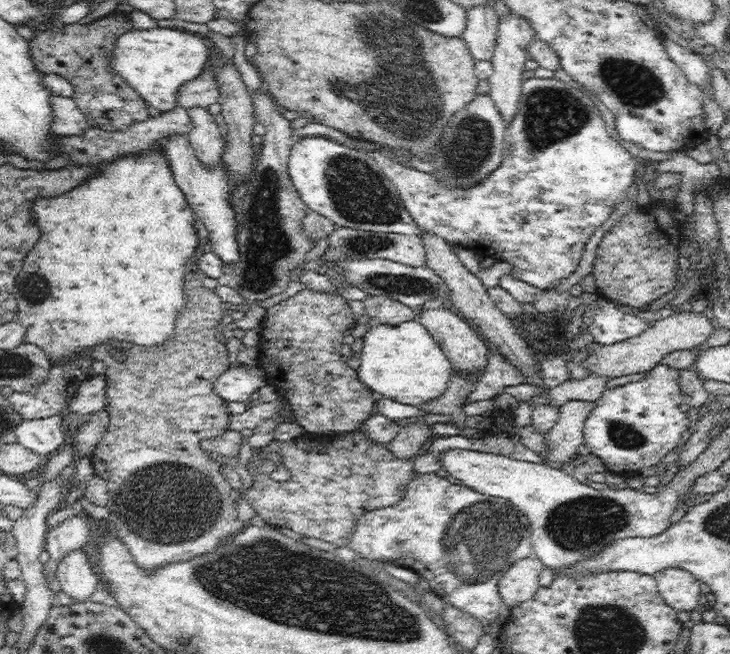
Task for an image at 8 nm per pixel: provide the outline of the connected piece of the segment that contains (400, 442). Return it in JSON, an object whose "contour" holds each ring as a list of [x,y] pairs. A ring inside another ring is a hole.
{"contour":[[[428,422],[410,423],[400,427],[397,436],[386,446],[398,459],[413,459],[427,447],[430,434]]]}

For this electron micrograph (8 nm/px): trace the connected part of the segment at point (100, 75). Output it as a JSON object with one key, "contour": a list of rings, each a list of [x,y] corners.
{"contour":[[[112,11],[92,24],[68,24],[61,29],[49,29],[29,40],[30,54],[39,72],[61,74],[74,87],[73,100],[84,113],[88,127],[100,127],[107,131],[124,130],[134,122],[148,120],[148,106],[142,96],[131,88],[126,79],[112,69],[114,46],[126,32],[134,29],[129,15]]]}

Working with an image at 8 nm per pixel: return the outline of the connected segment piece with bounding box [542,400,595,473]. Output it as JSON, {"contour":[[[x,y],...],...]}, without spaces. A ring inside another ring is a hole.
{"contour":[[[569,400],[559,407],[557,423],[547,432],[546,439],[549,452],[542,458],[555,462],[562,462],[566,466],[563,470],[572,473],[574,466],[571,458],[583,444],[583,428],[595,402],[584,400]]]}

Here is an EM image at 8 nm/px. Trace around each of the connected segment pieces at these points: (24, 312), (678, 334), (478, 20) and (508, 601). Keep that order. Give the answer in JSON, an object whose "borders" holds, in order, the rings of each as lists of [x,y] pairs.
{"borders":[[[[148,150],[144,154],[128,154],[116,163],[103,163],[100,165],[100,172],[96,172],[96,176],[92,176],[84,186],[78,186],[78,188],[54,198],[40,196],[40,198],[36,198],[32,208],[42,236],[40,236],[38,244],[28,252],[24,270],[20,272],[20,276],[16,277],[14,288],[17,300],[16,319],[25,328],[23,342],[40,347],[53,364],[64,364],[74,356],[85,356],[84,352],[92,350],[98,344],[106,344],[110,340],[112,342],[126,341],[148,347],[164,344],[164,340],[168,340],[168,337],[174,332],[176,316],[184,308],[186,266],[199,244],[198,232],[194,227],[195,214],[185,200],[185,195],[180,187],[175,183],[165,156],[160,152]]],[[[679,311],[670,316],[655,320],[642,334],[626,340],[615,340],[614,344],[595,344],[590,346],[593,354],[587,352],[582,366],[589,369],[590,373],[596,373],[610,380],[617,376],[634,374],[637,372],[650,372],[659,364],[661,358],[675,350],[688,350],[700,346],[710,338],[714,332],[712,321],[703,313],[692,311]]],[[[481,5],[467,12],[467,26],[460,37],[463,39],[474,60],[490,61],[497,43],[499,30],[498,16],[490,5]]],[[[522,557],[512,564],[498,582],[503,606],[513,609],[526,600],[530,600],[540,588],[540,572],[544,563],[533,557]]]]}

